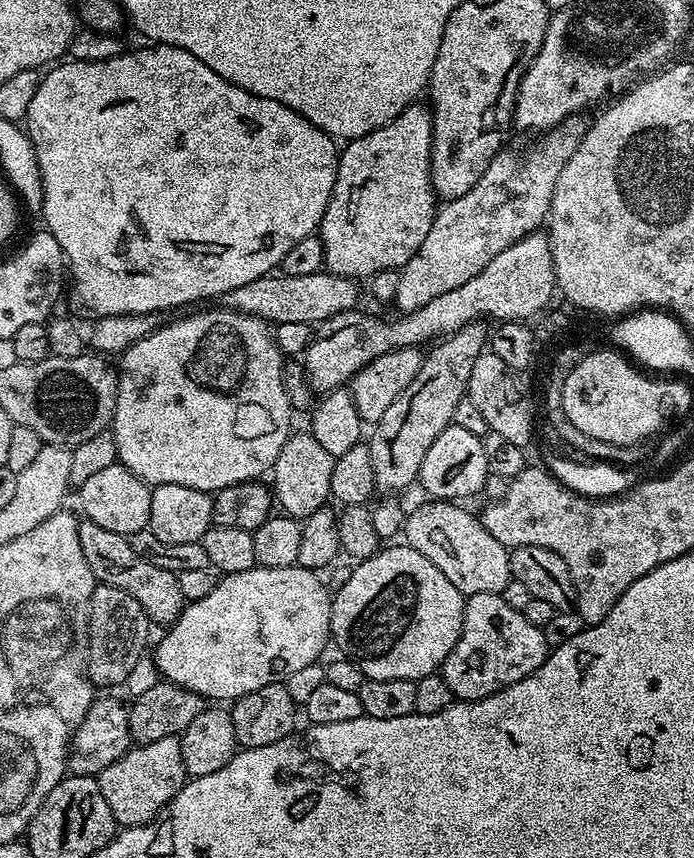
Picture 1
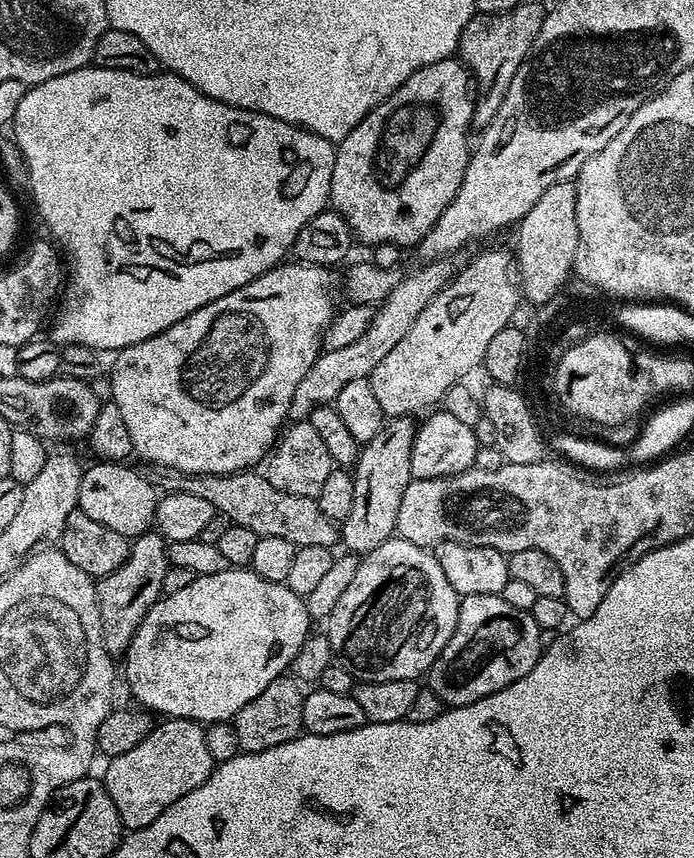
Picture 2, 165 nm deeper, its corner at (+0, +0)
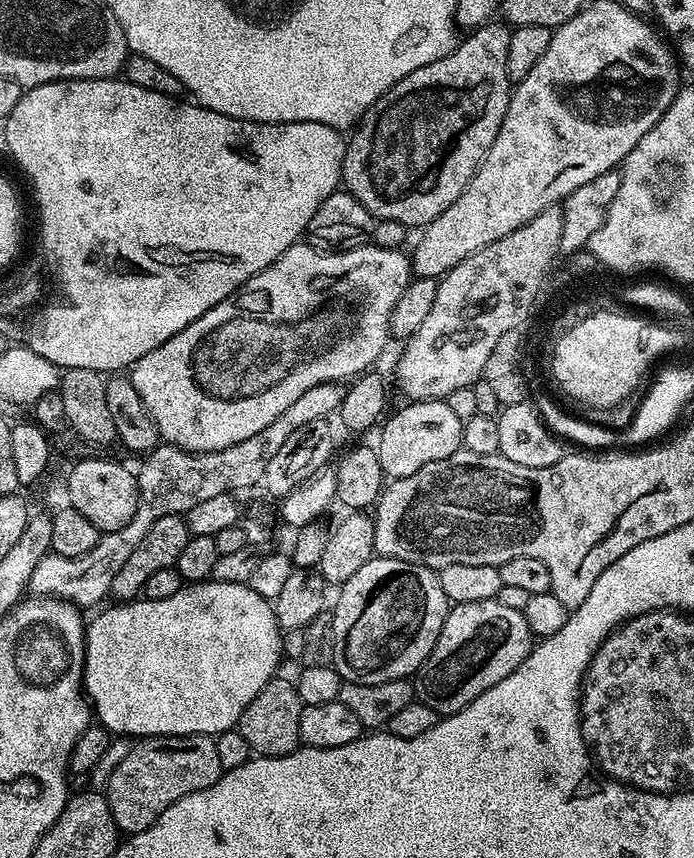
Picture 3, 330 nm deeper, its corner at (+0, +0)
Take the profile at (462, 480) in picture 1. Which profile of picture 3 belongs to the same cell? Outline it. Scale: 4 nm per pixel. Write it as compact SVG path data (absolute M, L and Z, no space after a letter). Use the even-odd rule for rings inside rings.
M414 400L405 403L405 405L405 408L398 409L393 416L391 413L383 421L382 427L379 429L379 432L381 431L380 444L375 445L376 454L381 462L381 470L384 472L385 477L392 480L406 478L410 474L422 470L422 466L430 466L430 462L450 458L450 454L459 452L462 448L461 440L465 421L459 420L455 416L454 410L450 410L448 403L444 400Z

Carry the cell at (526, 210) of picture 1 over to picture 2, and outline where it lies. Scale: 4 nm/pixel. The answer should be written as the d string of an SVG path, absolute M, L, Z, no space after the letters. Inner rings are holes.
M437 258L431 262L425 263L425 268L420 268L417 272L405 275L394 286L394 290L387 296L383 304L375 309L370 326L362 338L356 342L350 342L350 346L342 346L342 350L333 352L321 351L319 358L306 370L306 378L298 382L298 390L294 390L294 398L290 402L288 411L288 420L295 422L297 420L308 420L312 411L320 404L331 405L342 394L342 386L349 382L354 382L354 378L363 376L371 377L374 366L398 346L398 342L414 326L414 318L426 310L426 306L432 299L439 294L443 288L448 285L449 280L454 275L454 268L448 265L449 261L444 258Z

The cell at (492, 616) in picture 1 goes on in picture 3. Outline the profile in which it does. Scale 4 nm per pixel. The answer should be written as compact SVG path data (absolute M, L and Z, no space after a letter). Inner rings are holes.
M483 600L482 602L466 602L452 604L448 609L448 617L444 619L442 630L438 634L438 642L434 650L414 676L414 696L417 701L430 706L437 714L451 714L462 710L478 694L490 690L502 678L506 678L515 670L534 647L532 631L526 626L523 611L502 606L500 601Z

